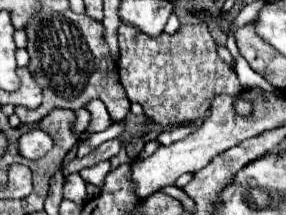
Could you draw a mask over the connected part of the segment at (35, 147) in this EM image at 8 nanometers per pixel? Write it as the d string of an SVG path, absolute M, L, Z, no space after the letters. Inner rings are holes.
M32 130L20 138L20 154L28 160L42 158L52 148L52 138L42 130Z

